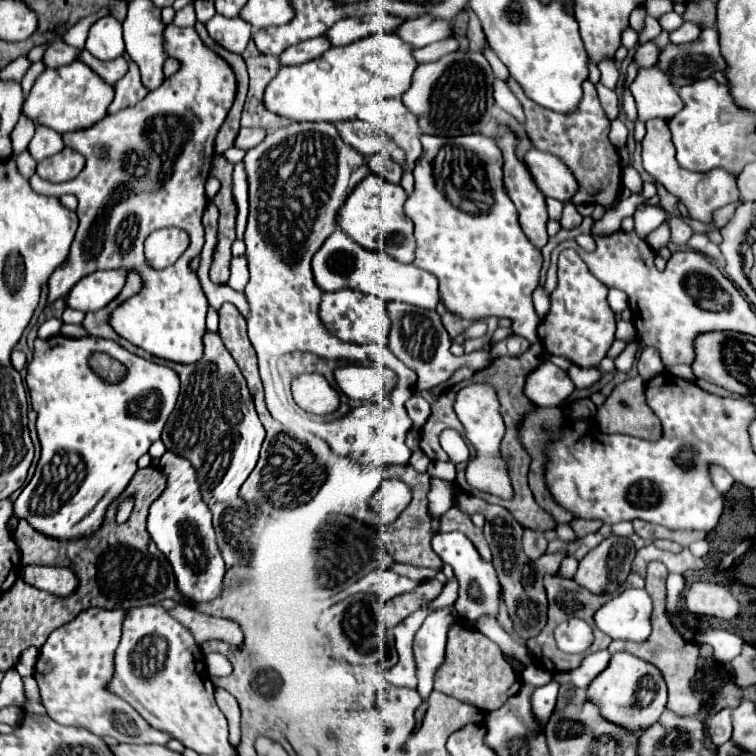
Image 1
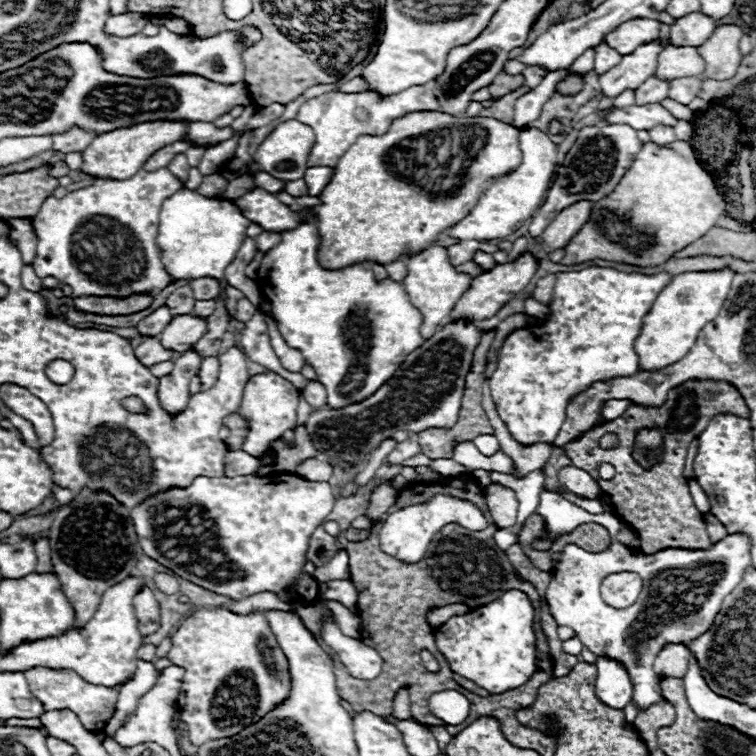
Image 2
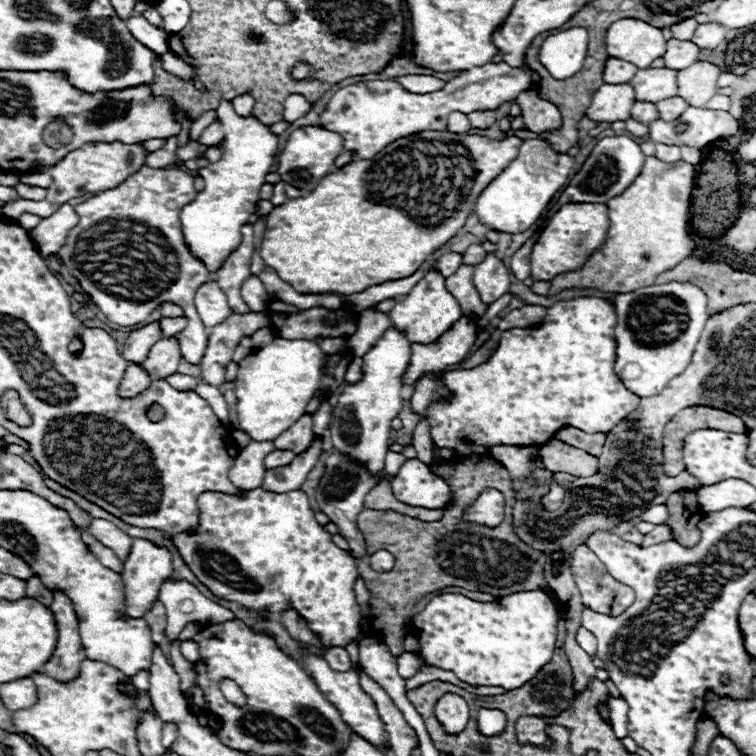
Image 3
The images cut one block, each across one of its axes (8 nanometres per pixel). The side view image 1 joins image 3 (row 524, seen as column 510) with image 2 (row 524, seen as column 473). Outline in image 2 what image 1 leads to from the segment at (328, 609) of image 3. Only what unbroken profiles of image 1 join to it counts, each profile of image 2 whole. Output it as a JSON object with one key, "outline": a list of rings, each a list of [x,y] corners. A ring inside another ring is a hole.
{"outline":[[[270,474],[270,476],[236,476],[236,478],[208,478],[208,476],[198,476],[192,480],[190,486],[186,488],[178,488],[178,486],[172,486],[164,492],[158,492],[150,498],[146,498],[144,502],[140,502],[138,506],[132,508],[130,516],[132,516],[132,522],[134,522],[134,528],[136,528],[136,536],[138,536],[138,544],[142,546],[142,550],[154,558],[158,564],[170,568],[172,572],[176,572],[178,576],[210,590],[210,592],[216,592],[216,594],[222,594],[222,596],[228,596],[232,600],[242,600],[242,598],[248,598],[252,594],[258,594],[258,592],[274,592],[278,594],[284,602],[290,602],[292,598],[304,598],[306,602],[314,602],[318,600],[318,584],[312,576],[304,576],[304,548],[308,548],[308,540],[312,536],[312,532],[322,524],[326,522],[326,516],[332,512],[334,508],[334,494],[332,494],[332,486],[328,482],[308,482],[296,474]],[[168,540],[168,542],[166,542]],[[298,580],[298,586],[292,588],[292,582]]]}

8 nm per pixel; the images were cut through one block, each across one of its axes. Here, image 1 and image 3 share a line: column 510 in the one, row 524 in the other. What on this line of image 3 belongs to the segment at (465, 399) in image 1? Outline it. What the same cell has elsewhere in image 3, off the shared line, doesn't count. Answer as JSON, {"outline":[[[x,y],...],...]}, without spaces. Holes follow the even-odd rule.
{"outline":[[[488,488],[484,490],[478,500],[466,510],[466,520],[484,524],[484,526],[498,526],[504,518],[504,500],[498,490]]]}

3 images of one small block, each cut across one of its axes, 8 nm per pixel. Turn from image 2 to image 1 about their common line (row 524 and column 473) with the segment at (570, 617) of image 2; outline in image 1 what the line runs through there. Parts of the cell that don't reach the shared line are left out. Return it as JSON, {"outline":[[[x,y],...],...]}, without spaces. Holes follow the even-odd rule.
{"outline":[[[442,532],[442,534],[436,534],[432,538],[432,550],[442,558],[442,562],[450,564],[452,570],[454,570],[454,576],[458,580],[458,600],[454,602],[454,608],[460,614],[460,618],[470,620],[470,622],[476,622],[482,616],[494,616],[494,618],[498,618],[498,608],[500,608],[500,602],[502,602],[500,582],[498,582],[494,566],[490,562],[484,562],[480,558],[480,554],[474,548],[474,544],[462,532]],[[472,580],[476,580],[480,584],[482,600],[478,600],[478,602],[474,602],[474,600],[468,598],[468,584]]]}

